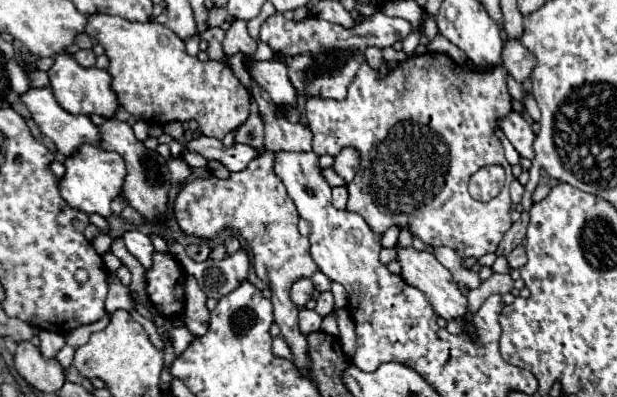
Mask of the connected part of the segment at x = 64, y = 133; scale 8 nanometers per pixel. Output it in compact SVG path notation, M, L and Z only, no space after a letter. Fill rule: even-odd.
M30 87L28 91L24 91L20 95L20 101L28 107L32 119L38 123L38 127L42 129L42 133L46 137L50 137L56 143L56 149L64 155L72 155L82 143L92 143L96 145L100 141L98 135L98 127L90 121L88 115L72 115L68 111L64 111L62 107L58 107L58 101L52 95L50 87Z

